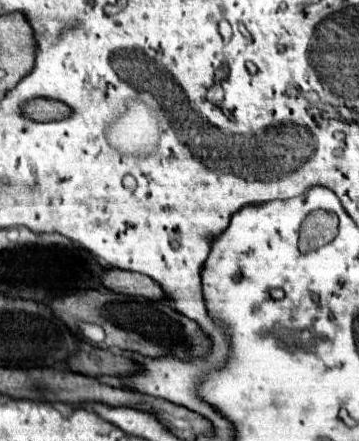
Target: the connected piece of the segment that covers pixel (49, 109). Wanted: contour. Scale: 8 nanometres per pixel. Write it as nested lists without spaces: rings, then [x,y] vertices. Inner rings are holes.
[[[34,98],[22,106],[22,114],[36,122],[50,122],[50,120],[62,120],[62,118],[70,116],[72,108],[60,100]]]

